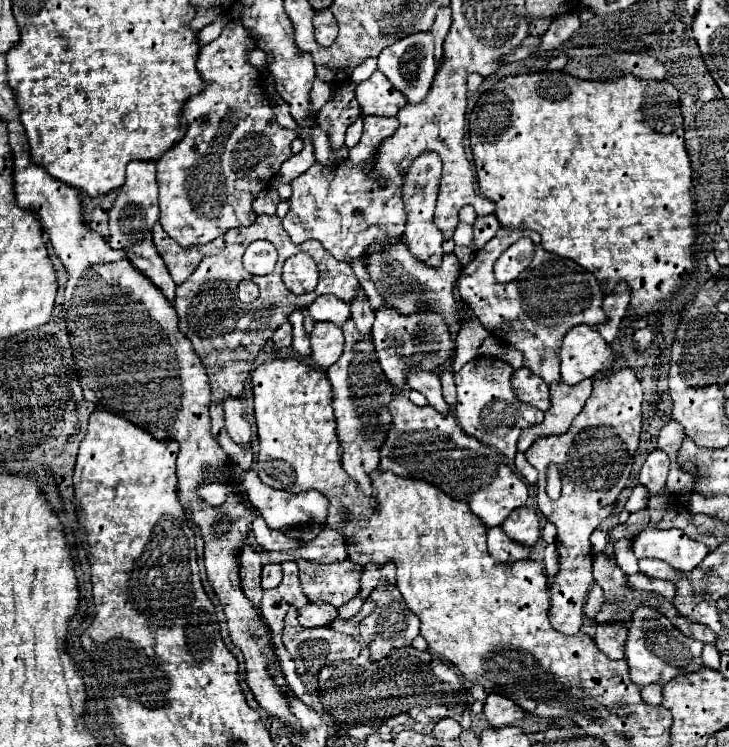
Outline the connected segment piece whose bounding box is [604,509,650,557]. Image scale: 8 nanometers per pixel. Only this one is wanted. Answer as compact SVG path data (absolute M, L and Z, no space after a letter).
M642 509L642 511L638 511L638 513L632 513L626 523L616 525L616 527L608 533L608 545L606 545L606 549L604 549L604 555L606 555L606 557L614 557L614 543L616 543L618 539L624 539L624 537L626 537L626 539L632 539L632 537L638 535L638 531L644 529L644 525L648 525L648 523L650 523L650 513L648 513L648 509Z

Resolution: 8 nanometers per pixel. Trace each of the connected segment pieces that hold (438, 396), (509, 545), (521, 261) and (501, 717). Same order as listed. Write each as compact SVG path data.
M412 369L410 375L408 375L408 387L420 391L428 399L428 405L434 407L438 413L442 413L442 415L450 413L450 407L442 397L442 387L440 387L438 375L424 373L420 369Z
M496 527L496 529L488 529L488 551L498 561L514 563L514 561L528 559L532 547L526 547L526 545L512 541L508 535L502 533L500 527Z
M522 237L512 247L508 247L504 251L504 255L496 261L496 265L494 265L496 279L500 283L508 283L508 281L516 279L530 265L532 255L534 255L532 241L528 237Z
M492 693L492 695L488 695L488 699L484 703L484 715L492 727L506 727L506 725L512 725L514 721L522 719L526 715L526 711L520 705L516 705L514 701Z

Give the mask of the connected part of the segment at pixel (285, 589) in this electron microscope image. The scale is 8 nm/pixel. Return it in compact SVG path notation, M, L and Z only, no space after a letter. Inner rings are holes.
M282 563L282 569L284 569L284 579L278 585L277 590L280 591L284 601L294 605L296 609L302 609L308 603L308 597L302 593L302 587L300 587L298 565L296 563Z

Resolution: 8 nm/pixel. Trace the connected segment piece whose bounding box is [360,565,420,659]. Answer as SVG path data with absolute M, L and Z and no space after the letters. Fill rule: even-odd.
M382 565L380 573L382 573L382 583L370 595L370 599L376 601L376 611L360 621L360 637L362 637L362 641L368 643L372 659L386 657L390 653L390 649L394 649L394 647L410 647L412 641L420 635L420 619L408 609L404 597L400 595L400 591L394 585L396 567Z

